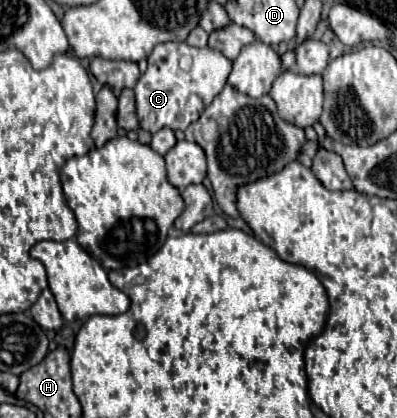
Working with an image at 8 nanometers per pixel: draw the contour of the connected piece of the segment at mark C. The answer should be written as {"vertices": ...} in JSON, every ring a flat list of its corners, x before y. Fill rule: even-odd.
{"vertices":[[165,42,155,46,147,62,147,72,141,74,135,86,135,102,141,128,149,132,157,132,161,128,187,130,187,126,195,122,213,102,213,98,223,90,233,68,233,62,219,54,219,50,193,48,183,42],[183,56,191,60,187,72,181,68]]}

